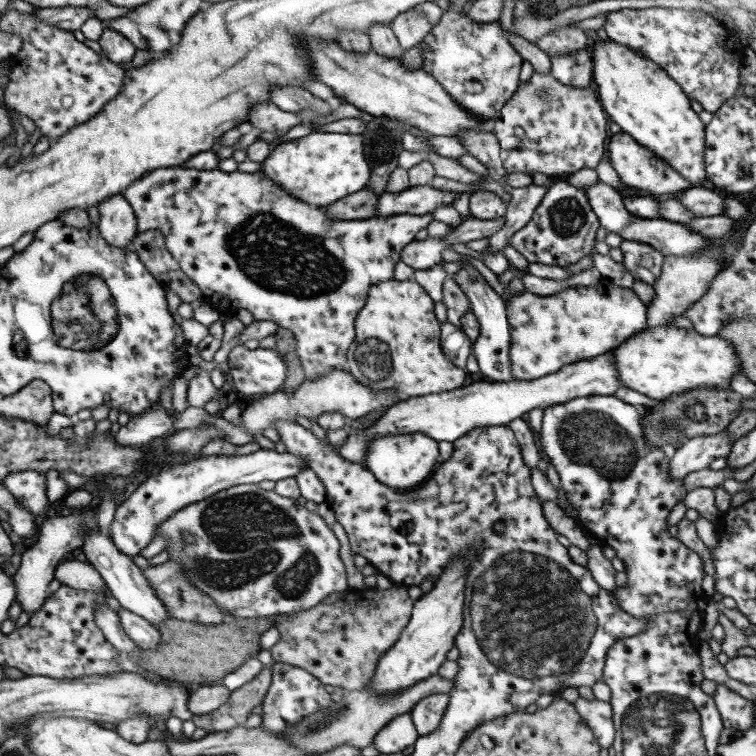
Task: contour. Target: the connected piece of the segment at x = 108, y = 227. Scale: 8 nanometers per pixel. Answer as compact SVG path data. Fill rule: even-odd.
M123 194L104 198L98 209L99 235L112 246L118 246L118 248L130 246L137 233L137 219Z

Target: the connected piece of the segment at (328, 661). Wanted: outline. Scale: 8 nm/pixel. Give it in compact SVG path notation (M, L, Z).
M406 587L334 593L304 613L272 617L281 638L270 652L276 662L299 666L324 685L340 687L344 692L362 691L372 680L380 656L399 640L410 621L412 609L413 601Z

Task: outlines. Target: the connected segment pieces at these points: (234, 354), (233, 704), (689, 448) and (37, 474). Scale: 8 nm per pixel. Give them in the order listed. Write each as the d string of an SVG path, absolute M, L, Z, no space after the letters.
M242 344L230 352L225 364L239 397L257 397L276 392L284 384L288 365L277 350L249 350Z
M263 666L262 672L249 684L233 691L228 700L208 714L193 715L191 720L207 734L230 730L244 725L252 714L252 709L260 706L271 686L271 669Z
M719 432L715 435L702 435L684 441L676 450L668 469L670 475L676 479L684 479L687 474L702 468L709 468L710 463L716 458L727 458L734 439L726 433Z
M35 470L10 472L3 480L4 486L18 498L18 504L34 516L43 516L48 509L46 473Z

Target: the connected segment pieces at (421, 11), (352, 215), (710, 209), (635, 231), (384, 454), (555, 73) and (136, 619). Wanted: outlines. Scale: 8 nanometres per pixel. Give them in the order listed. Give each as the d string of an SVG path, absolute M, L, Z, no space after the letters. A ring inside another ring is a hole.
M423 2L414 8L398 14L390 26L402 48L409 49L419 45L438 21L442 18L444 10L438 3Z
M364 188L349 194L325 209L328 221L365 220L375 216L375 207L380 194Z
M692 186L690 188L686 188L686 190L682 190L682 192L679 192L677 197L676 193L670 197L678 199L683 206L686 206L688 210L695 215L695 217L719 216L725 214L726 204L724 203L724 197L722 197L722 193L720 191L715 191L712 187Z
M603 182L582 188L588 197L588 203L598 218L599 225L622 236L623 240L636 240L654 246L663 256L694 256L696 252L708 246L708 239L684 224L669 222L664 219L644 219L633 216L626 210L623 197L614 187Z
M386 433L370 439L366 447L366 468L378 479L396 491L408 491L428 481L440 460L438 441L422 433Z
M589 48L566 56L550 56L550 68L553 78L564 86L578 89L594 88L593 62Z
M121 607L119 611L119 620L128 637L140 648L156 650L161 640L161 635L157 628L124 607Z

